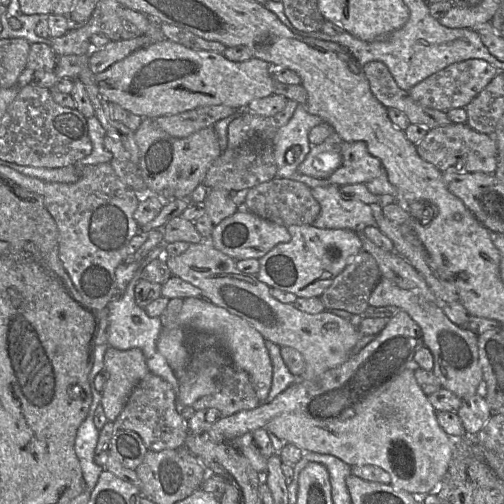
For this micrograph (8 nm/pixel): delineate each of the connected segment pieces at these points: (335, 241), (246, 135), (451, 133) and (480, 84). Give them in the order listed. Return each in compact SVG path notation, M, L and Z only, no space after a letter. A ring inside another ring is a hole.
M292 225L287 227L291 240L279 243L259 259L256 277L269 287L291 292L297 297L320 297L334 279L362 249L360 234L348 229L324 229L315 225Z
M288 100L285 108L271 117L263 117L247 109L237 111L238 116L231 120L227 128L227 147L210 166L202 184L210 189L240 191L277 177L271 140L277 130L289 122L298 104L294 100Z
M451 123L428 130L422 141L416 145L416 149L423 160L433 164L442 173L483 172L495 175L497 170L498 148L494 136L479 133L467 123Z
M468 59L451 64L432 74L410 89L411 98L420 105L442 112L465 108L499 71L483 59Z

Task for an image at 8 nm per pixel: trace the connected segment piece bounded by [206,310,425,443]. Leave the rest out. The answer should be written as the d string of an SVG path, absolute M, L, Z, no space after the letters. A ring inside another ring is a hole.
M400 310L388 320L385 328L356 354L351 354L340 366L327 370L313 380L297 381L280 393L273 401L263 402L252 410L220 417L206 432L215 443L229 443L248 432L264 428L276 416L287 413L303 414L325 421L345 420L373 394L383 391L403 370L415 365L415 352L425 346L420 327L405 311Z

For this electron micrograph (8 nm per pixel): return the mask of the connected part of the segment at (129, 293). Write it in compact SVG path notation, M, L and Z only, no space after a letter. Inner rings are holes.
M140 269L137 270L136 275L133 277L122 295L108 304L105 310L107 312L107 344L119 350L139 348L144 354L148 370L171 385L175 393L175 405L179 415L184 419L189 420L195 413L195 410L193 407L186 406L180 401L178 380L166 359L157 349L158 338L163 330L161 319L159 317L148 316L145 309L138 306L135 301L134 288L139 280L141 280Z

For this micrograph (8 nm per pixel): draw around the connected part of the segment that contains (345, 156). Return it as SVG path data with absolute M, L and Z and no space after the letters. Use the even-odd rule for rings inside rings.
M363 141L342 142L341 155L341 165L328 178L330 184L366 184L376 178L382 170L380 160L368 152Z

